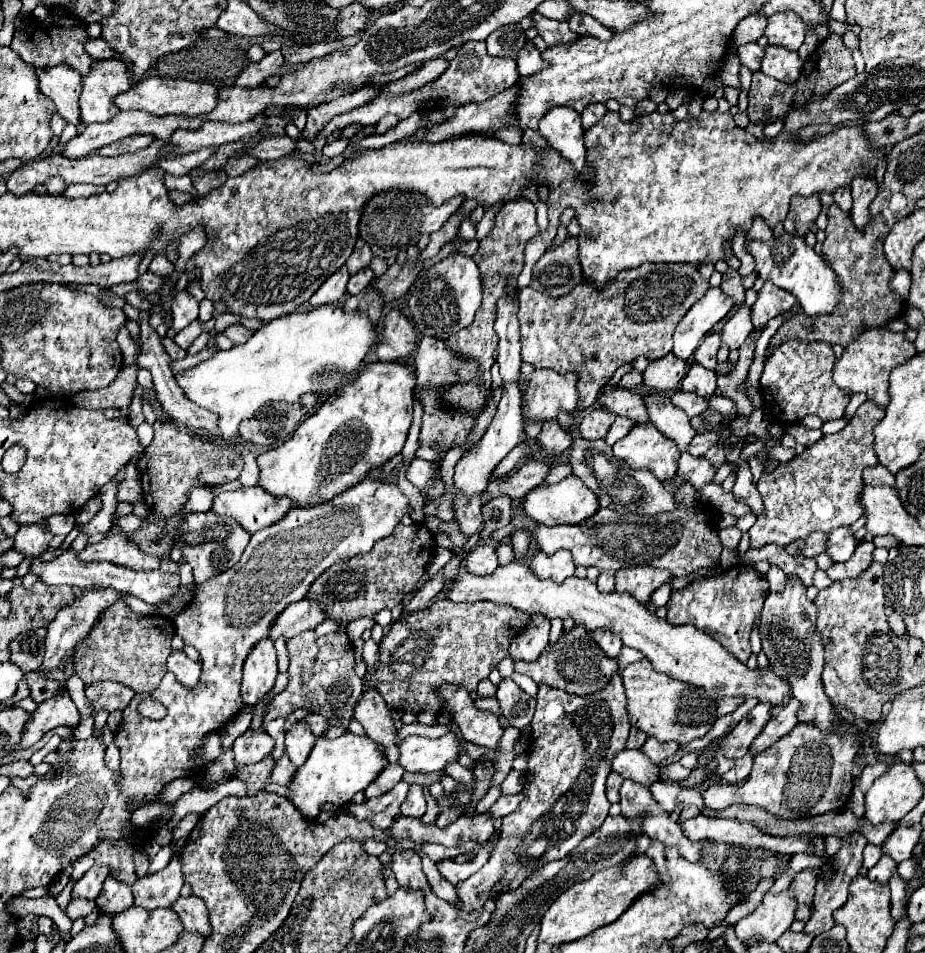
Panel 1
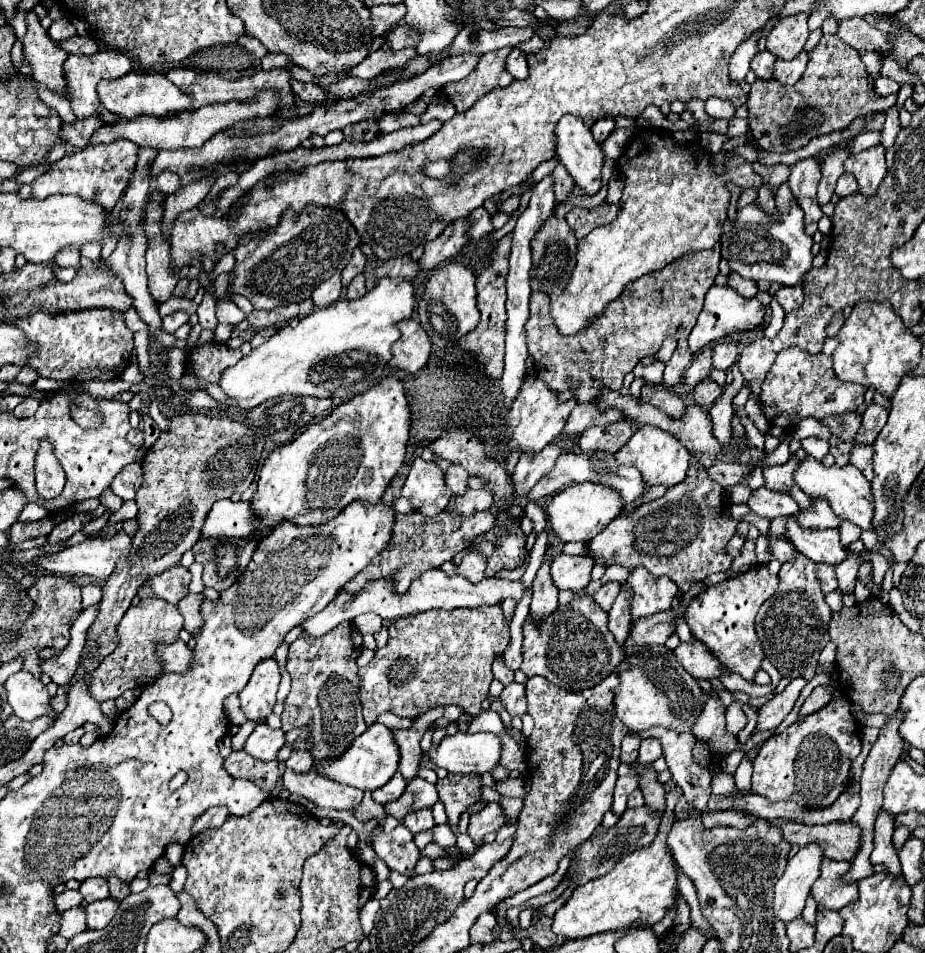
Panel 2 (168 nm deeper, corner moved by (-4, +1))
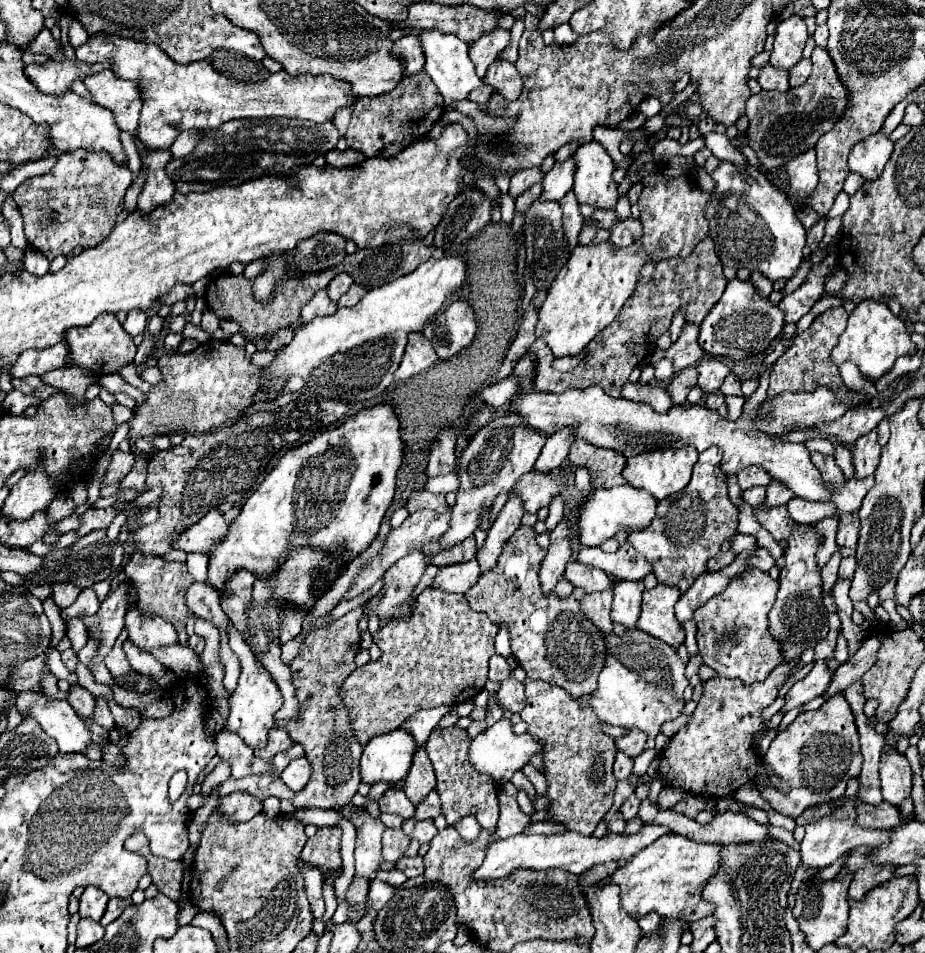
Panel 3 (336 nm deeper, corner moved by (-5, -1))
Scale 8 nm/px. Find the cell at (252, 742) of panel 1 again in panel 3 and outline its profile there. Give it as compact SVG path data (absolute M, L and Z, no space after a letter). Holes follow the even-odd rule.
M272 728L272 732L268 732L268 744L266 748L254 750L256 756L260 758L274 758L278 752L284 752L292 746L294 742L288 738L288 734L282 728Z

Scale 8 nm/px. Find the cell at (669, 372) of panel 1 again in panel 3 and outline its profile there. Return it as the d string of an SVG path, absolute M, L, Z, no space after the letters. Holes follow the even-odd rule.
M684 324L680 338L666 350L666 358L672 360L674 372L680 372L688 366L698 364L704 358L704 350L698 346L698 326Z

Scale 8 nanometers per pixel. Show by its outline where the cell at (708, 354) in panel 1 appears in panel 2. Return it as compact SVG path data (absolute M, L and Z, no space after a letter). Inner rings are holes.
M709 346L693 358L691 366L683 374L683 384L689 388L689 392L699 384L699 380L705 380L709 376L711 368L713 366L711 366L711 346Z

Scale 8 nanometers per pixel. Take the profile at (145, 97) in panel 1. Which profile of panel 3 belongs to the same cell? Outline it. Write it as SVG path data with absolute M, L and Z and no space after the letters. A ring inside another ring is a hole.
M102 70L88 76L84 84L94 96L94 102L102 108L108 108L116 116L116 124L120 130L136 132L144 102L138 82L122 80L112 70Z

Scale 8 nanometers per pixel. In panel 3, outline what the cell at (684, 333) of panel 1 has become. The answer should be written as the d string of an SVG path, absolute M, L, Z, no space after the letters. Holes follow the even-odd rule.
M738 278L726 284L722 298L712 306L704 322L700 324L698 344L704 352L714 356L730 356L730 358L748 358L768 348L768 344L780 334L784 326L784 314L778 306L772 306L768 298L756 294L750 282L742 282Z

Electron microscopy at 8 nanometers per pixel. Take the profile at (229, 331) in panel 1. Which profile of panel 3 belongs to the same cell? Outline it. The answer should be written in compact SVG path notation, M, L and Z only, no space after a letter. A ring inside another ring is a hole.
M286 328L286 330L280 330L280 332L276 332L268 342L266 342L266 350L270 350L270 352L274 352L276 348L282 348L288 340L292 340L292 336L294 336L294 330L290 330L290 328Z

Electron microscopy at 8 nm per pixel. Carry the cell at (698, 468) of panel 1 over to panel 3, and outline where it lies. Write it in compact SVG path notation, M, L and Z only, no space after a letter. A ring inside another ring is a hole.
M756 466L740 470L740 472L736 474L736 480L738 480L738 486L740 486L742 490L748 490L748 488L752 488L752 486L768 486L768 484L770 484L768 474L766 474L762 468L756 468Z

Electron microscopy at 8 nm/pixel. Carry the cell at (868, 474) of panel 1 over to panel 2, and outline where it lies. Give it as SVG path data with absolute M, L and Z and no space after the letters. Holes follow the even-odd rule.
M855 444L851 450L851 464L855 464L863 476L873 480L873 466L871 466L871 456L873 456L873 446L871 444Z

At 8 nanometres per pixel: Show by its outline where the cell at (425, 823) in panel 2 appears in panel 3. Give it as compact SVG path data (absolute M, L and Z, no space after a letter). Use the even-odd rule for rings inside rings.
M428 818L428 820L404 820L404 824L402 824L402 830L410 836L410 838L414 838L414 840L418 840L420 844L424 844L424 842L430 842L434 836L436 836L436 826L432 824L432 820Z

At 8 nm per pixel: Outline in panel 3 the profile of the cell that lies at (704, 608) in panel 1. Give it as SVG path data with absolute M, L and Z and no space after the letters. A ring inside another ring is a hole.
M748 568L740 578L730 582L724 592L700 606L694 612L694 620L698 624L696 640L704 664L720 676L738 678L744 684L762 682L778 664L782 664L780 648L776 648L772 636L768 636L766 616L768 608L772 608L772 600L776 600L776 580L758 568Z

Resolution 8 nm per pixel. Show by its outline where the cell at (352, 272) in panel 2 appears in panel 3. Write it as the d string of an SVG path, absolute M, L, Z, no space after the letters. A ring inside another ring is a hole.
M348 272L338 274L338 276L330 282L330 286L328 286L328 296L330 296L334 302L338 302L338 298L350 288L352 282L354 282L354 280L352 280L352 276L350 276Z

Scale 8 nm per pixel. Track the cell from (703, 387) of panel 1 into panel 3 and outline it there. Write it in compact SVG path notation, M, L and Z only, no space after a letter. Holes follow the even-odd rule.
M714 392L714 394L708 394L706 396L706 408L710 408L710 410L716 410L722 418L726 416L726 402L724 402L724 396L720 394L720 392Z

